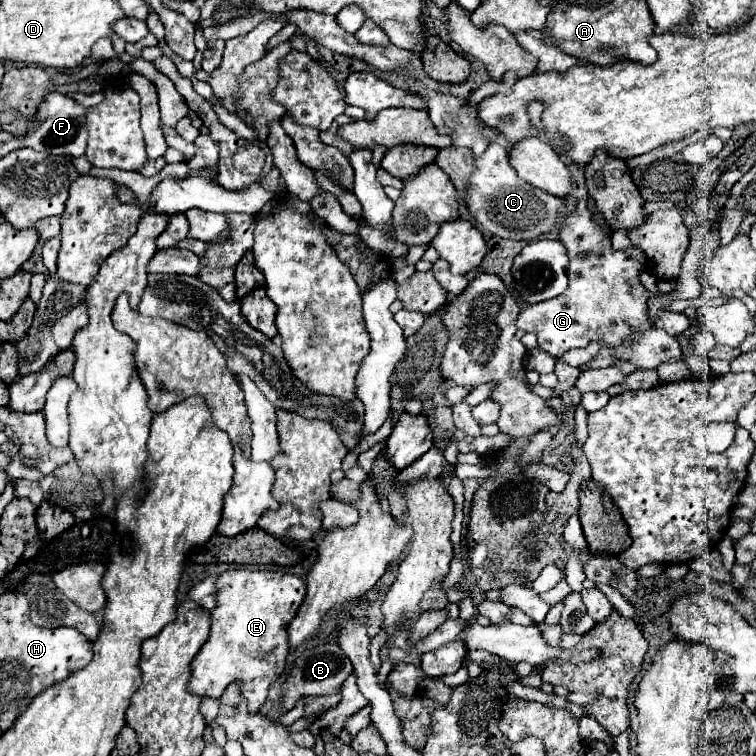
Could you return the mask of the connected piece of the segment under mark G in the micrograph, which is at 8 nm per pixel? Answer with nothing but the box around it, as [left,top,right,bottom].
[517,202,681,368]

